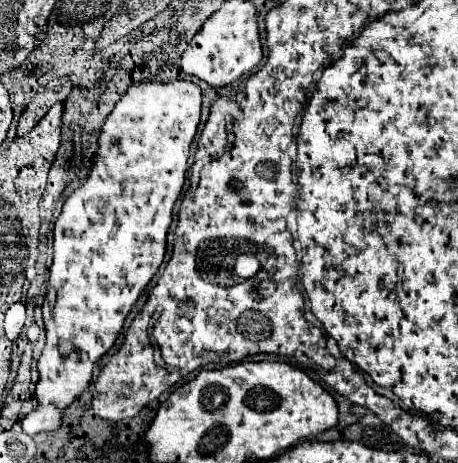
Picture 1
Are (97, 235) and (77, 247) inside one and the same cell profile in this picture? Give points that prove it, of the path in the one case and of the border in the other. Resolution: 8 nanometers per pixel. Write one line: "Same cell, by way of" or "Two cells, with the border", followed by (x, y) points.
Same cell, by way of (87, 243)

